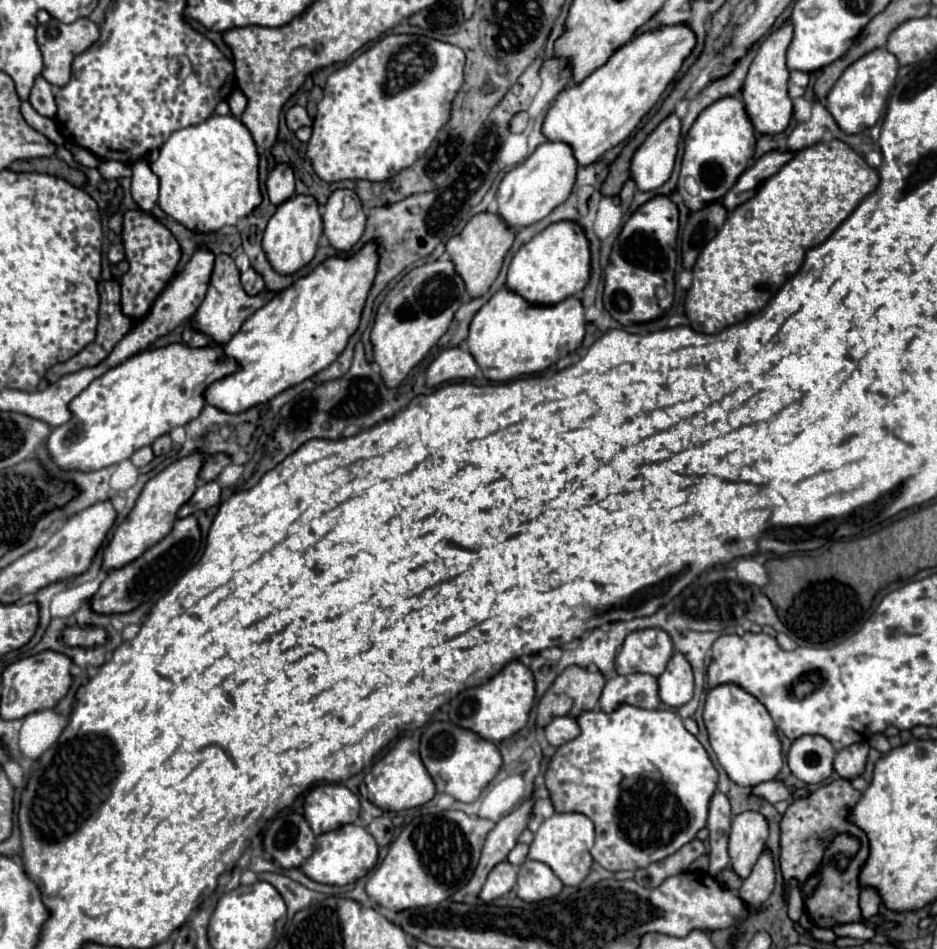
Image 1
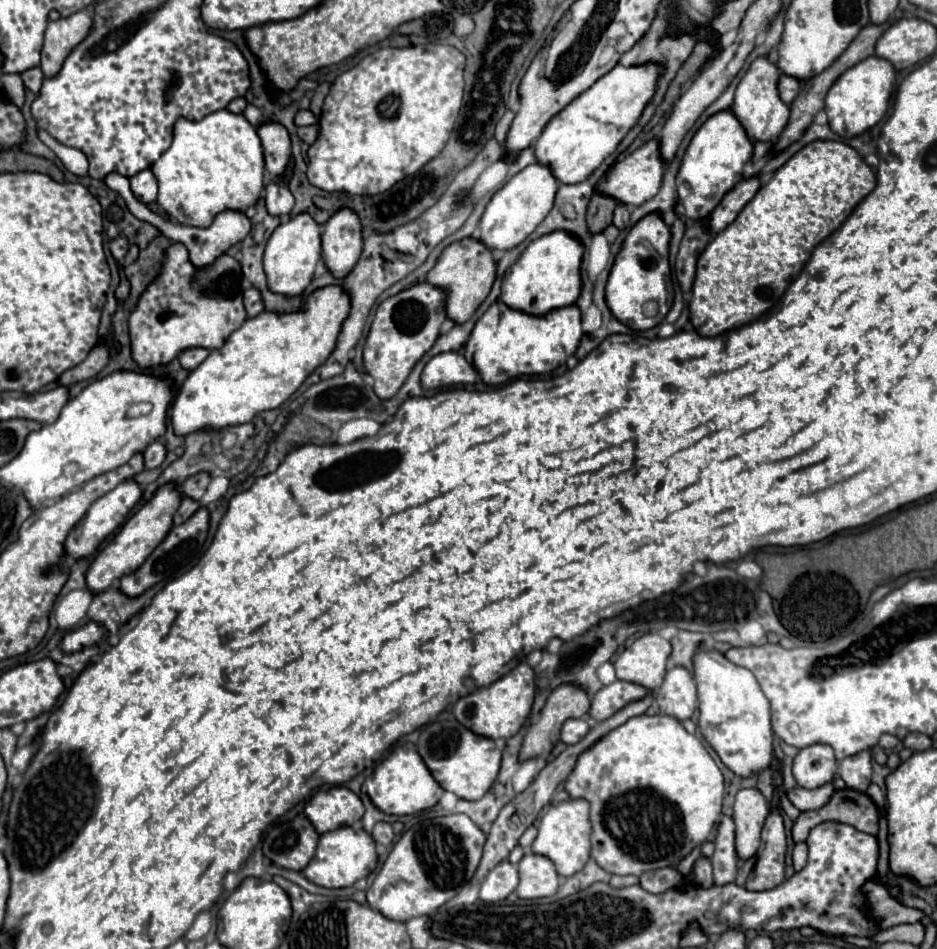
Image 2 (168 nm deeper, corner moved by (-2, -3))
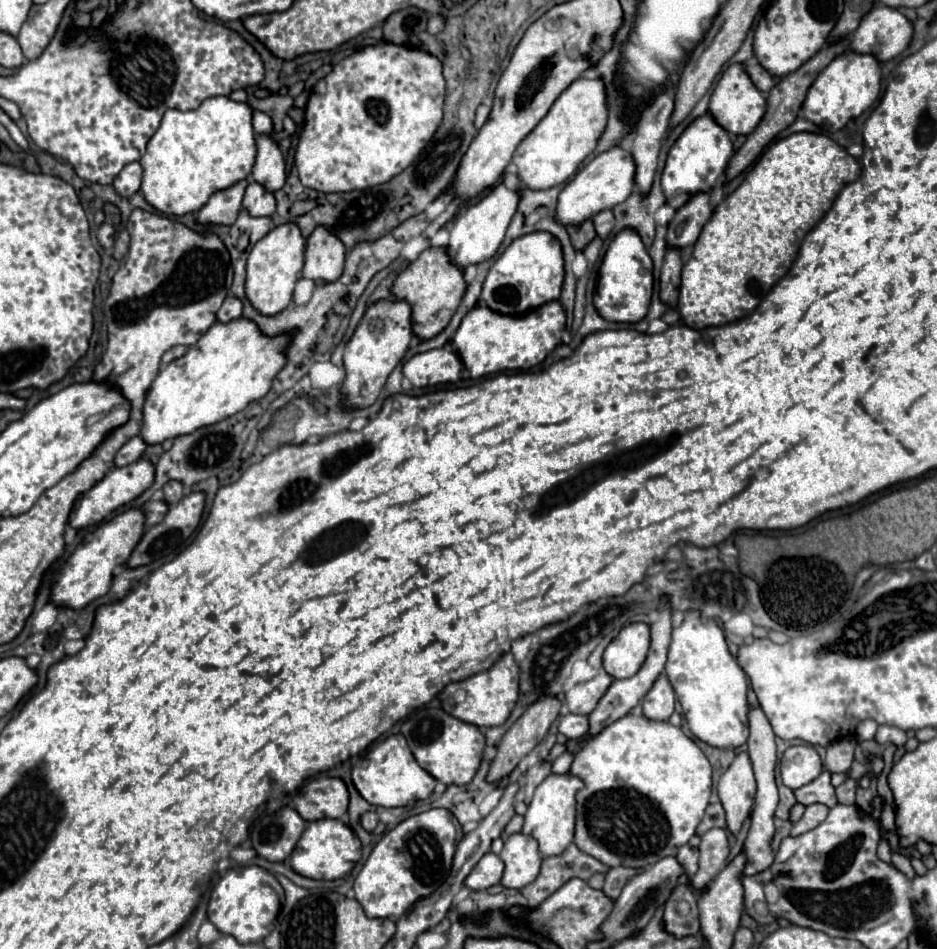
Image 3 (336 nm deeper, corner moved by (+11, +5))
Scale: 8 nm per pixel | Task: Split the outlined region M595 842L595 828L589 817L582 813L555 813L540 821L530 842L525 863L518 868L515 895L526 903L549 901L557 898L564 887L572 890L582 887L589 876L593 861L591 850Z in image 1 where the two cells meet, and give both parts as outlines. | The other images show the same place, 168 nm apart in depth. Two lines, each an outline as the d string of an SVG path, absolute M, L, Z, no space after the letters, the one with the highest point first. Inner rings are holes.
M555 813L540 821L539 828L530 842L528 858L545 863L554 871L565 887L572 890L582 887L589 876L593 861L591 850L595 842L595 828L589 817L582 813Z
M527 859L518 868L515 895L526 903L543 903L557 898L564 887L562 881L545 863Z

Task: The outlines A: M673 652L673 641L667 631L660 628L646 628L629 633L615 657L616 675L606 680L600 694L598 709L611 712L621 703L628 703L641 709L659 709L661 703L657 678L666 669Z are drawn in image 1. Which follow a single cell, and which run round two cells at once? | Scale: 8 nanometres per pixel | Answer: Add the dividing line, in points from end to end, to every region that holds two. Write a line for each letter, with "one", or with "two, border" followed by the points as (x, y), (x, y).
A: two, border (616, 674), (643, 672), (649, 673), (656, 678)

